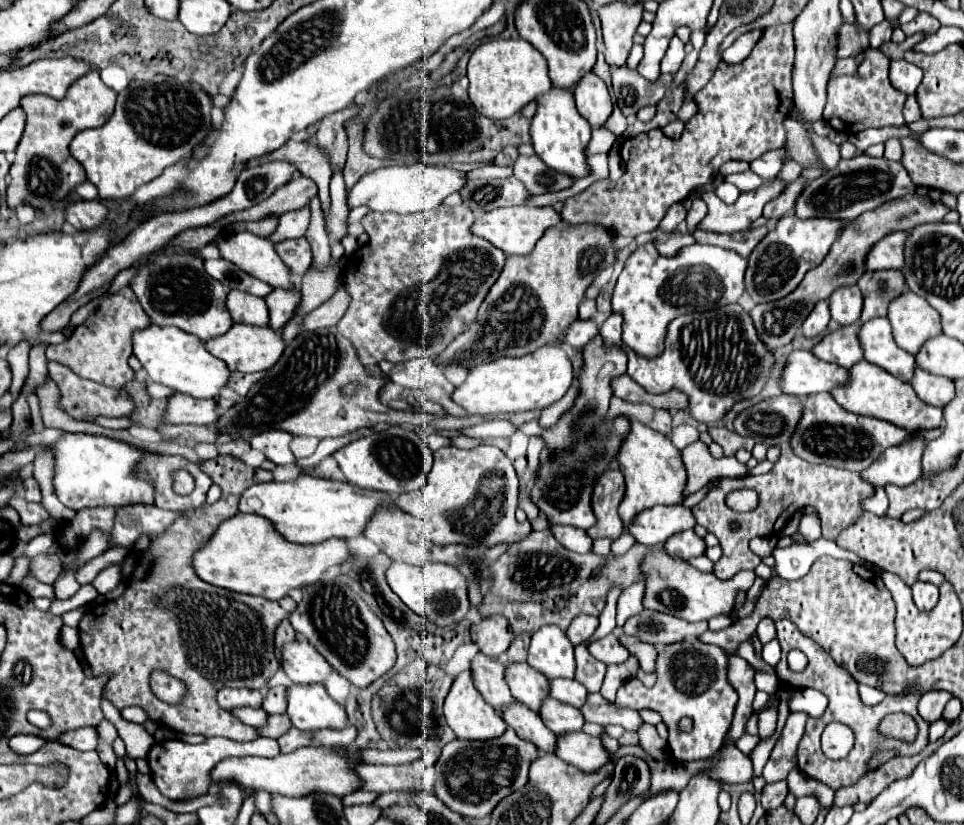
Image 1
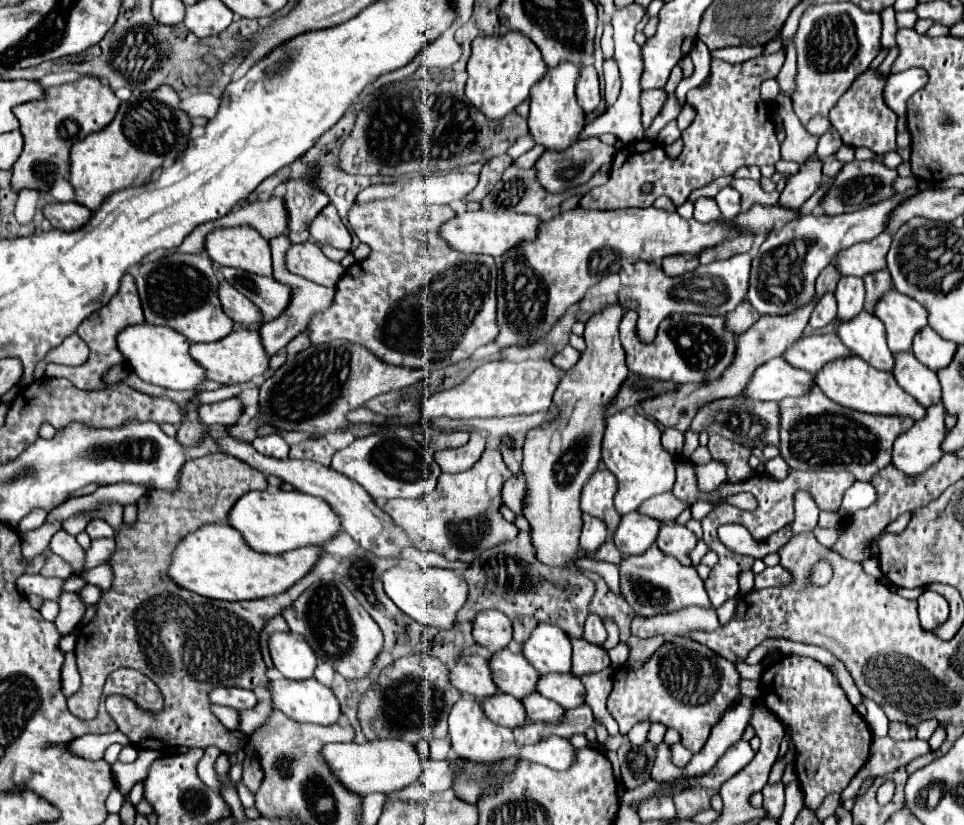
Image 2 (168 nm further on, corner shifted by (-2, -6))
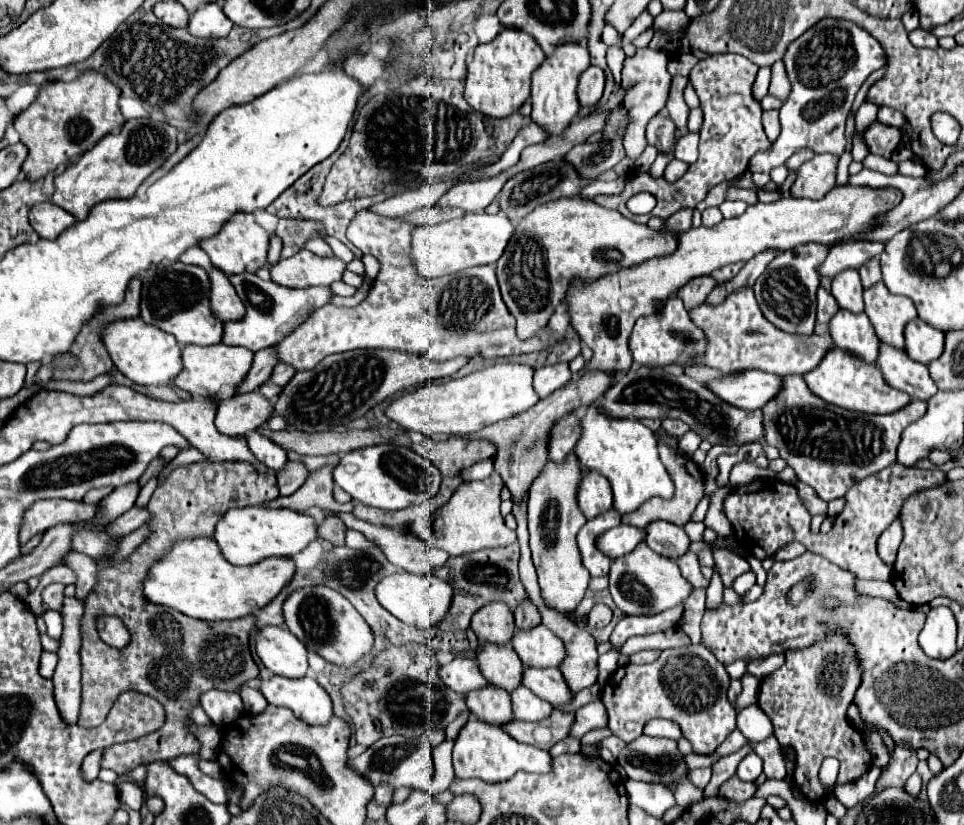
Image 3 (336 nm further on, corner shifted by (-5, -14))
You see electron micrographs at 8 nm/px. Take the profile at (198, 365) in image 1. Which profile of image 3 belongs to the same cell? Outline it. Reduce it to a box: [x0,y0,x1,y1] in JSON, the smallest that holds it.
[103,318,183,386]

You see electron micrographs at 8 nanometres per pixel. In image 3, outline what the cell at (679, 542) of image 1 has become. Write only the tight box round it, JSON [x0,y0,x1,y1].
[645,520,691,560]

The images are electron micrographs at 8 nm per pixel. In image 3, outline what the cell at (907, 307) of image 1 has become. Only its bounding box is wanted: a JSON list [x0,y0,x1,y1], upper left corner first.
[865,282,917,348]

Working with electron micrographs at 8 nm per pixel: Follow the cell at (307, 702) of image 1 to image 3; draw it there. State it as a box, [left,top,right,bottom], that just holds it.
[261,676,333,724]

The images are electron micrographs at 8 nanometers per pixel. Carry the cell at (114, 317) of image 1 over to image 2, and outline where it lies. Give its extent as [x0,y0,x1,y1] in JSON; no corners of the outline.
[46,274,144,390]

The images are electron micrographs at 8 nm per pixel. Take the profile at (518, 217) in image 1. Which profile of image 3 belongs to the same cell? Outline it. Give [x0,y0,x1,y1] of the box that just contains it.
[411,208,515,278]

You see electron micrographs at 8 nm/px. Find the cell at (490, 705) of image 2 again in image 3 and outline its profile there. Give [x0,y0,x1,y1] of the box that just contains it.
[465,684,513,726]

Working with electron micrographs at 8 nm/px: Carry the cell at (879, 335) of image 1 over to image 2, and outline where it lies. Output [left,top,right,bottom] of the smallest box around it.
[836,310,894,372]

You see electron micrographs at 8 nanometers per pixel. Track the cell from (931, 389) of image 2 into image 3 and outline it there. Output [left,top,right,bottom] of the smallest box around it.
[877,344,937,402]

